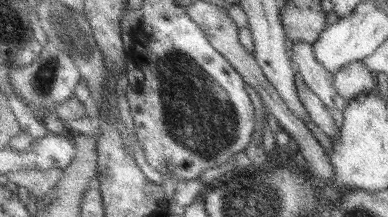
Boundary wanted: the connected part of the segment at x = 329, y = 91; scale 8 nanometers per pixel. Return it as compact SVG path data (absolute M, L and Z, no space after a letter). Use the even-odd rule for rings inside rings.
M293 42L292 61L296 66L297 75L302 77L306 86L314 91L322 102L331 110L343 110L349 105L349 101L342 98L334 88L333 74L330 74L318 62L312 44L306 42Z

